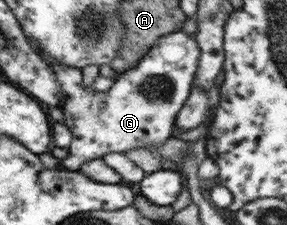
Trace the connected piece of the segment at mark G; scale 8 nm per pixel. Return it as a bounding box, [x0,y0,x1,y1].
[50,32,200,171]

